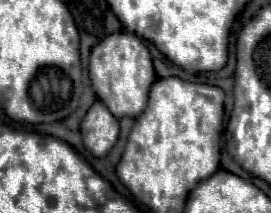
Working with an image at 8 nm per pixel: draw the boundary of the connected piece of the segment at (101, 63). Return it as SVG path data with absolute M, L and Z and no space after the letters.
M117 32L105 36L93 50L89 60L89 78L93 84L95 94L115 118L123 116L139 116L143 108L147 106L149 88L155 82L155 70L151 62L151 54L143 40L139 40L135 34Z

